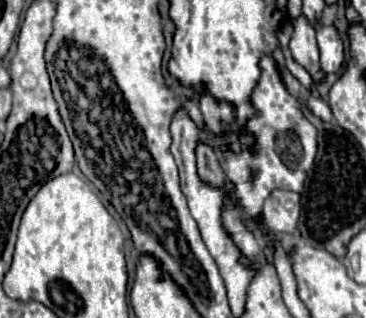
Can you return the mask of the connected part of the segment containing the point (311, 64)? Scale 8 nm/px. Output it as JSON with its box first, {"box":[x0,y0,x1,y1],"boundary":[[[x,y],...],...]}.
{"box":[290,16,322,82],"boundary":[[[298,16],[292,20],[294,32],[290,38],[290,52],[294,56],[294,60],[304,66],[312,78],[318,82],[322,80],[322,70],[320,70],[320,62],[318,62],[318,46],[316,46],[316,30],[314,26],[306,20],[306,16]]]}

